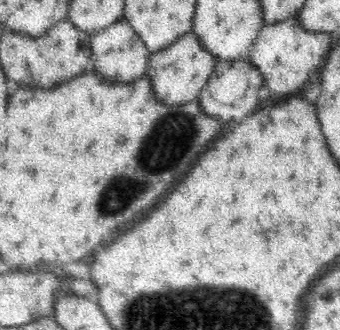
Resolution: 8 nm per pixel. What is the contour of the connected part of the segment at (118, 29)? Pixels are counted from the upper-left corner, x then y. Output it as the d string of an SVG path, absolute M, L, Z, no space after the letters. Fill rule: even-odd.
M124 17L119 19L119 21L115 21L113 25L90 35L90 44L90 58L92 63L94 63L93 68L102 79L129 83L129 81L135 81L135 79L146 75L151 53Z

